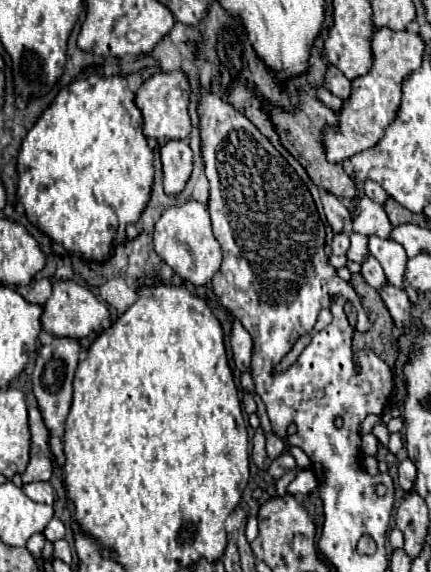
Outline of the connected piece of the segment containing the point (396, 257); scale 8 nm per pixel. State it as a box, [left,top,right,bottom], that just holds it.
[370,236,406,288]

